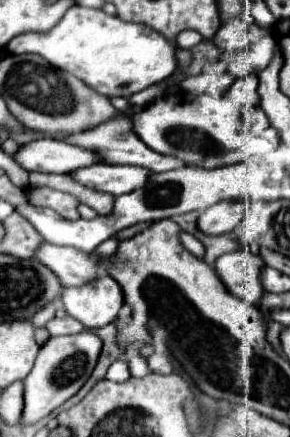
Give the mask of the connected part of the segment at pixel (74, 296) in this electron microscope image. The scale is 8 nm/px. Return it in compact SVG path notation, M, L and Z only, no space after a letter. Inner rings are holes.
M102 274L88 284L66 288L62 292L62 304L68 316L94 330L114 322L118 310L124 304L124 298L118 282L108 274Z

